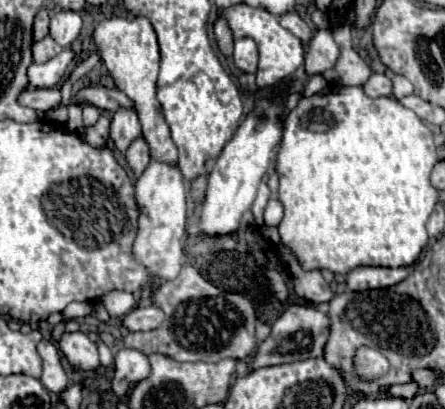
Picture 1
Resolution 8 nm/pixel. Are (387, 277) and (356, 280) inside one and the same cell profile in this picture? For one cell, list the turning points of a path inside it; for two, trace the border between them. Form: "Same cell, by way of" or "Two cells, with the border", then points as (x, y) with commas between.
Same cell, by way of (371, 272)

